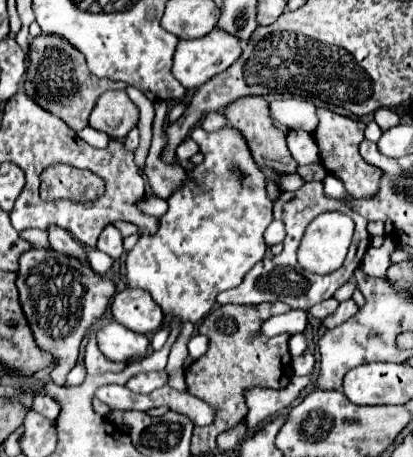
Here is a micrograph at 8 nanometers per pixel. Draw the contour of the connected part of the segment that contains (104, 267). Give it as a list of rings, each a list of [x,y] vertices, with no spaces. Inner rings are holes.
[[[99,250],[87,251],[86,256],[92,268],[101,274],[107,272],[114,263],[114,260],[111,257]]]

